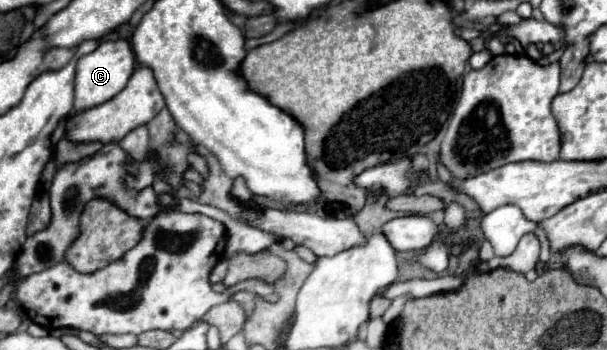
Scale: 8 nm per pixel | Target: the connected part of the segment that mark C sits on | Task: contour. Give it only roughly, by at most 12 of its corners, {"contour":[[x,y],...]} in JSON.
{"contour":[[124,38],[102,42],[76,66],[72,112],[52,134],[52,156],[66,122],[104,104],[136,68]]}

